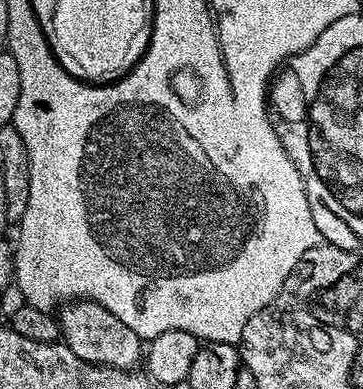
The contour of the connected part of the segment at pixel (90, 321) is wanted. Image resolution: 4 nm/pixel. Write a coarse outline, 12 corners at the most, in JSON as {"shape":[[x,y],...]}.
{"shape":[[68,301],[57,318],[81,361],[140,366],[144,340],[109,309]]}

